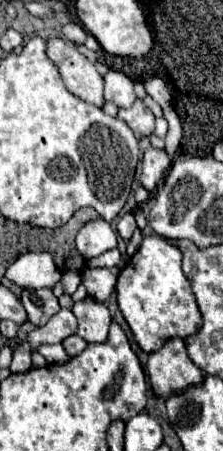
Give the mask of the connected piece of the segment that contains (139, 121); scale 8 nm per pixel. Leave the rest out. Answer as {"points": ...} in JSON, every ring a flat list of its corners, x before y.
{"points":[[137,99,129,109,119,109,117,117,123,119,133,129,135,137,139,137,139,139,151,135,153,129,155,129,155,117,145,107,145,103,141,99]]}

